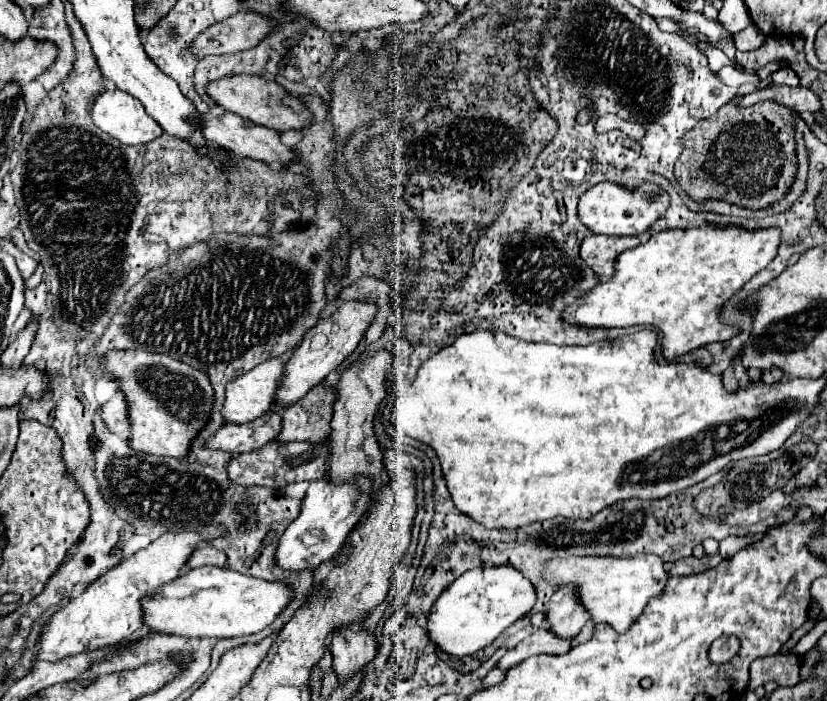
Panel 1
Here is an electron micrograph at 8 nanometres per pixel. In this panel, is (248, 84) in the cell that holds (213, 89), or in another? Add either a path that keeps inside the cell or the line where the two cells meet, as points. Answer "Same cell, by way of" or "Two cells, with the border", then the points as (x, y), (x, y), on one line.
Same cell, by way of (222, 89), (238, 82)

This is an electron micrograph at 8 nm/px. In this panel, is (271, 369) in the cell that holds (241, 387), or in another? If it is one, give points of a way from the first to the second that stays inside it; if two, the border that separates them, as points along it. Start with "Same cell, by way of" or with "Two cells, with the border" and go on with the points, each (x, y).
Same cell, by way of (247, 381)

